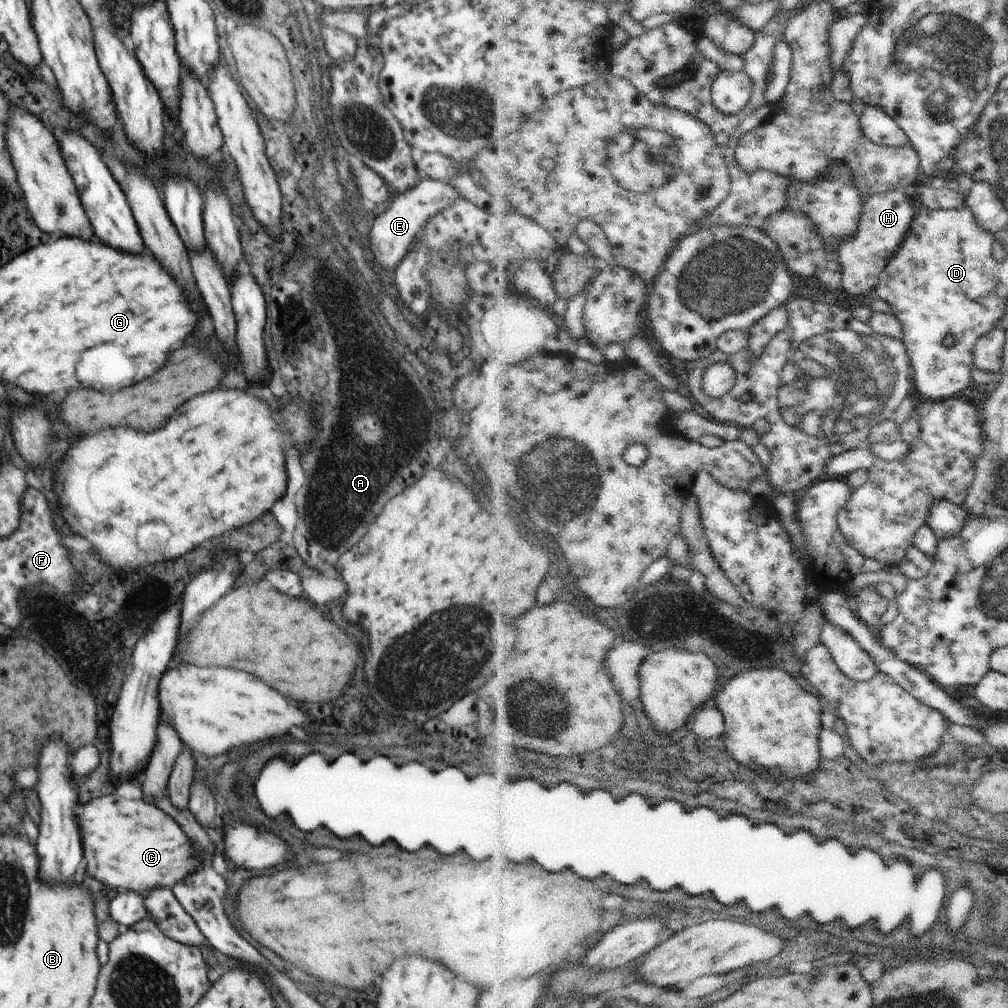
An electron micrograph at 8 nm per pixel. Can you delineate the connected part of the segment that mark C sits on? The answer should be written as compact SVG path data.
M116 794L93 798L79 808L76 816L86 864L84 872L110 888L124 888L142 895L156 887L172 889L201 865L201 851L193 848L180 825L170 815L166 816L160 807L143 799L128 799Z

